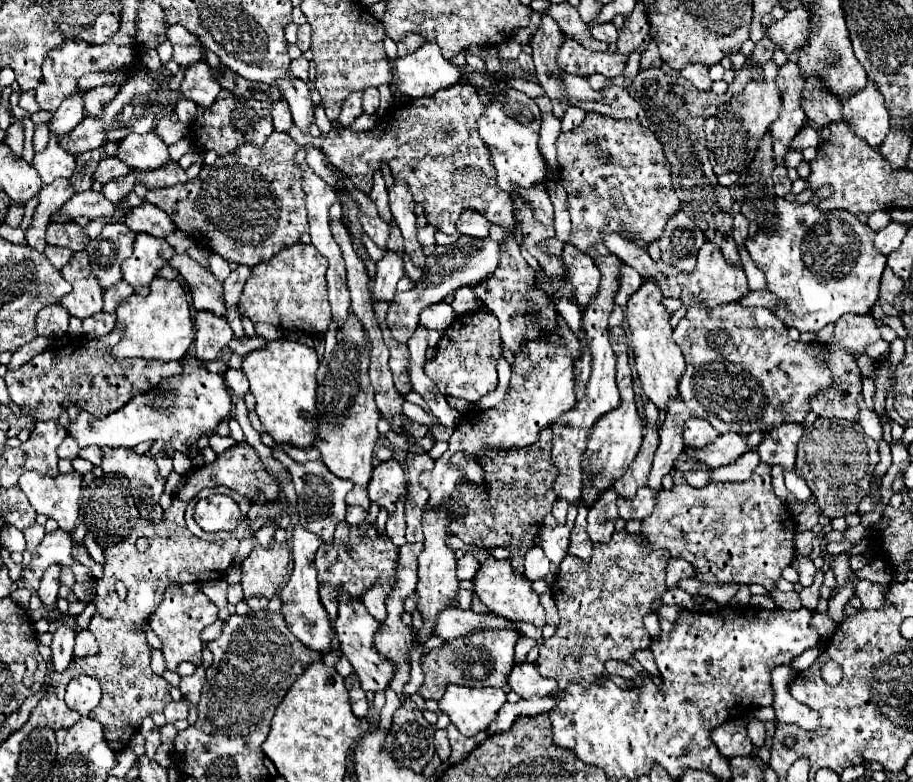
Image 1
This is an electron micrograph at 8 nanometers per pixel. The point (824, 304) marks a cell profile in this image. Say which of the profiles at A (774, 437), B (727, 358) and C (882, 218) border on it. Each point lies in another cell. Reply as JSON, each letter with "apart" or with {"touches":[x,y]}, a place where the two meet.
{"A":"apart","B":{"touches":[852,313]},"C":{"touches":[871,228]}}

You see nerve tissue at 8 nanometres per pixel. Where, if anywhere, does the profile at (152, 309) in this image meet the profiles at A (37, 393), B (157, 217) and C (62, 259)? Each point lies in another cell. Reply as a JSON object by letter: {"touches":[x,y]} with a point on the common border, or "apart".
{"A":{"touches":[136,357]},"B":"apart","C":"apart"}

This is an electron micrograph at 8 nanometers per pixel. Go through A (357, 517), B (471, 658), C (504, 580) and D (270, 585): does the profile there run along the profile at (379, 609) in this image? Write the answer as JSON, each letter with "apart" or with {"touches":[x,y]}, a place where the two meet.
{"A":"apart","B":"apart","C":"apart","D":"apart"}

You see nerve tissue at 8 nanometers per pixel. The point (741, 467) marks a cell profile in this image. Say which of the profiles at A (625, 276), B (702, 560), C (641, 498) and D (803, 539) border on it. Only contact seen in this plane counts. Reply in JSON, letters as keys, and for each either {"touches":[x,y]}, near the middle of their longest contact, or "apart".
{"A":"apart","B":{"touches":[738,480]},"C":"apart","D":"apart"}

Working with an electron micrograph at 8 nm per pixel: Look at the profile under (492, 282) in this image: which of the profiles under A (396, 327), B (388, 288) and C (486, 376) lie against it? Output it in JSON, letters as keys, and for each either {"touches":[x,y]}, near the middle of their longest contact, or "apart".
{"A":{"touches":[498,259]},"B":"apart","C":{"touches":[498,322]}}

